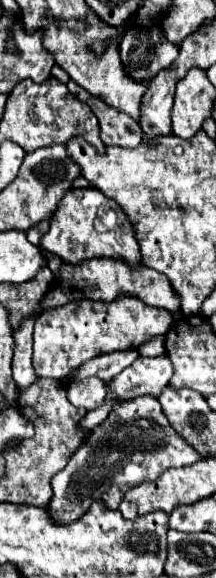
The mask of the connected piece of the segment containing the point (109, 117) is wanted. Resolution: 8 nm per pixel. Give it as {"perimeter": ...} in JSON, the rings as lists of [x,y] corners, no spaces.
{"perimeter":[[[68,81],[68,89],[76,99],[86,103],[94,111],[94,115],[98,117],[98,121],[100,121],[100,139],[104,141],[104,145],[138,147],[142,143],[142,129],[140,129],[138,121],[134,121],[130,115],[126,115],[122,111],[118,113],[118,109],[110,107],[100,97],[90,95],[86,89],[82,89],[74,81]]]}

